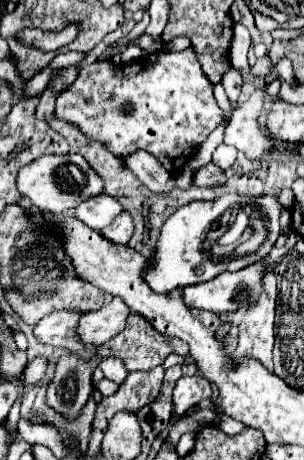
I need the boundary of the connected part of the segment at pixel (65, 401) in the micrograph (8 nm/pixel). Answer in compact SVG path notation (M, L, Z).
M94 352L92 362L84 362L76 354L64 354L56 364L56 376L48 384L46 404L60 412L68 420L76 420L92 394L92 372L100 364L100 356Z

